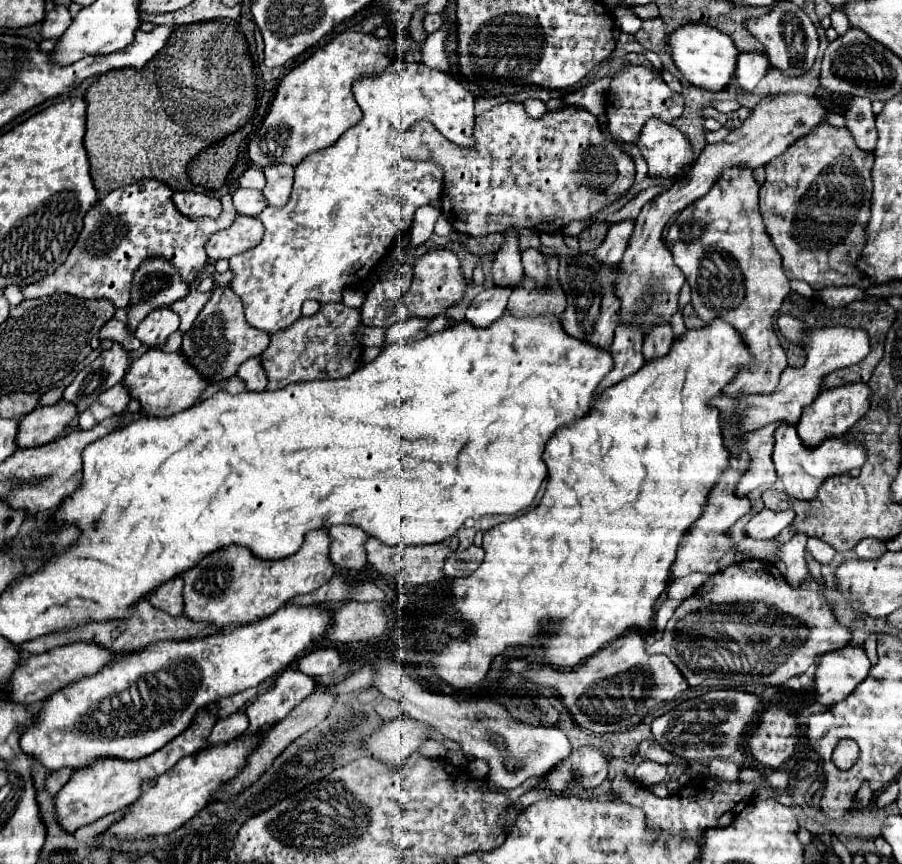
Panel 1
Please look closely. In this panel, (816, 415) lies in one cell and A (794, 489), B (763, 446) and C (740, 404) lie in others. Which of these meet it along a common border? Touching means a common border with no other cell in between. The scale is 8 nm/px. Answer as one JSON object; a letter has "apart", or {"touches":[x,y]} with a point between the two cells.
{"A":{"touches":[813,446]},"B":"apart","C":{"touches":[805,407]}}

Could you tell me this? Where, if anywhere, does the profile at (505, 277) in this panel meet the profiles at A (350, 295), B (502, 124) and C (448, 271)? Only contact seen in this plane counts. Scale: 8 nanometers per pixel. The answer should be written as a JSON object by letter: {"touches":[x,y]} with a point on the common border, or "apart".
{"A":"apart","B":{"touches":[511,227]},"C":"apart"}

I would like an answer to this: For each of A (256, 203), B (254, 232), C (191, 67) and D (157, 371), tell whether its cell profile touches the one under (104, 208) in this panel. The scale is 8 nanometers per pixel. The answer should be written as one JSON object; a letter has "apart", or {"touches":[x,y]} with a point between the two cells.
{"A":{"touches":[233,205]},"B":{"touches":[215,233]},"C":{"touches":[136,182]},"D":"apart"}

